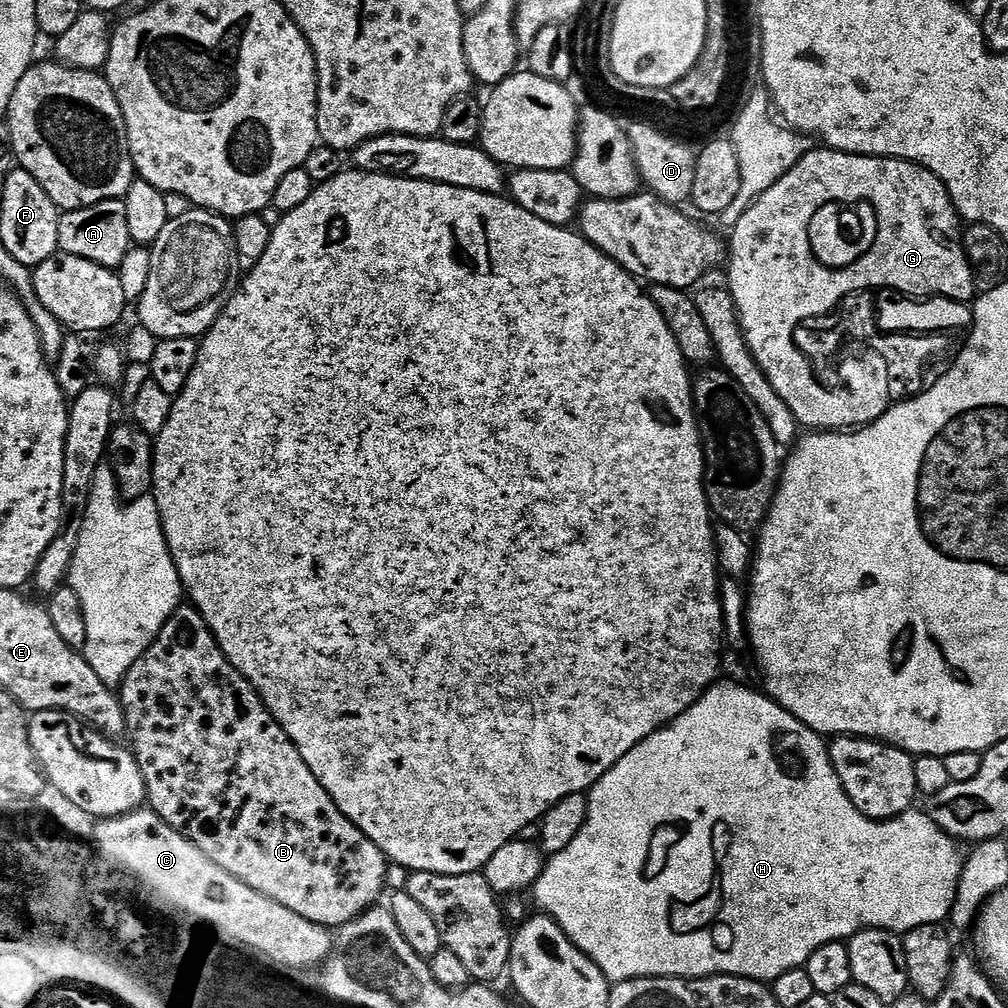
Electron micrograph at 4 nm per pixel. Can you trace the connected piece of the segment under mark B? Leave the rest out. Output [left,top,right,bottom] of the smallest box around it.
[118,606,390,930]

